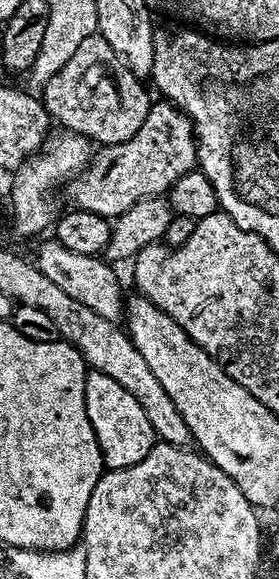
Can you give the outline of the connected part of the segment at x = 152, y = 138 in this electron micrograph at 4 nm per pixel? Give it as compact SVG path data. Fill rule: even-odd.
M153 101L149 105L148 115L142 128L138 128L138 132L134 132L134 136L130 140L113 146L100 146L97 154L95 151L91 155L88 165L77 172L73 178L68 179L66 191L68 190L69 203L67 205L69 207L115 220L122 212L126 212L126 208L130 208L130 204L136 204L143 198L155 198L163 195L172 189L172 185L178 179L189 174L191 170L197 169L196 131L192 121L173 102L159 101Z

